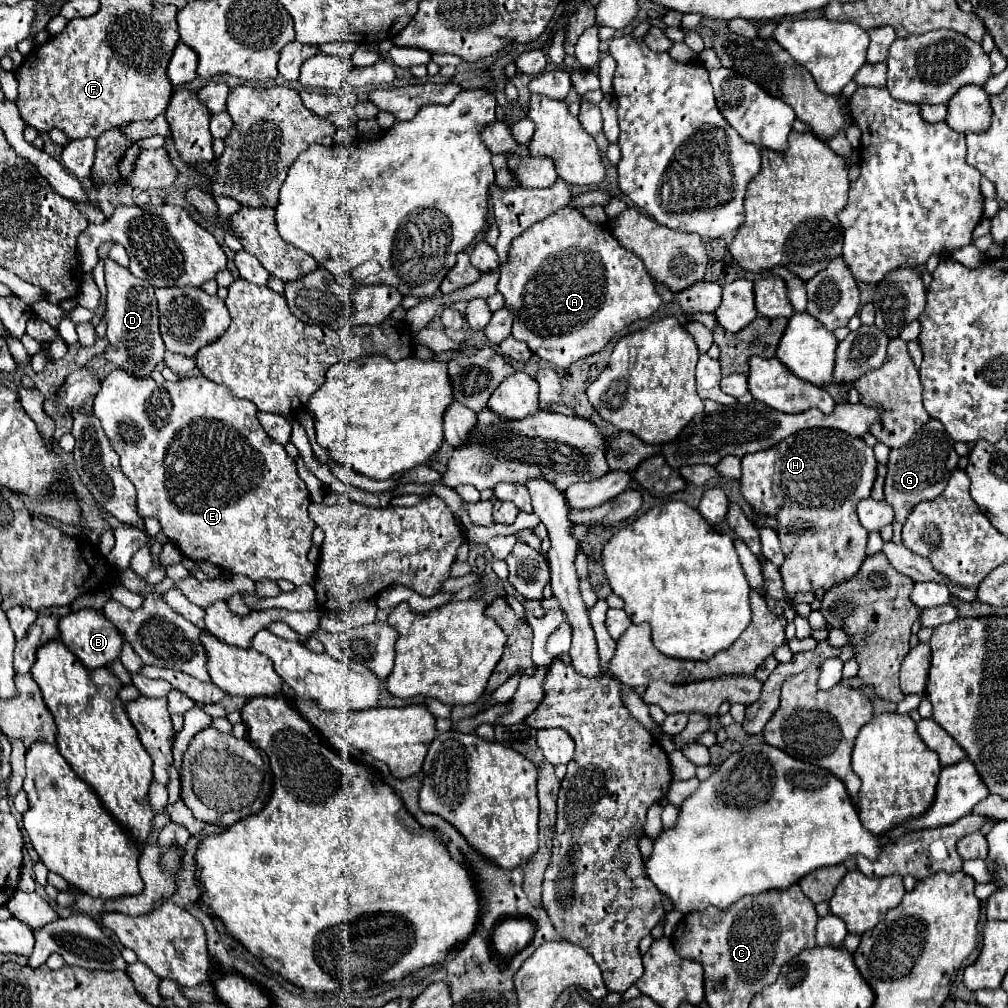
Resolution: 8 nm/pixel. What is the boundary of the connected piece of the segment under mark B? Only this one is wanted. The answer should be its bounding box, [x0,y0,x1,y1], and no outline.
[60,609,124,669]

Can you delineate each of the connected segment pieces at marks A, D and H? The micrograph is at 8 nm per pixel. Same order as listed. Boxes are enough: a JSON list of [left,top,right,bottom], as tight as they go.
[[498,207,662,369],[106,257,164,377],[740,429,876,601]]

